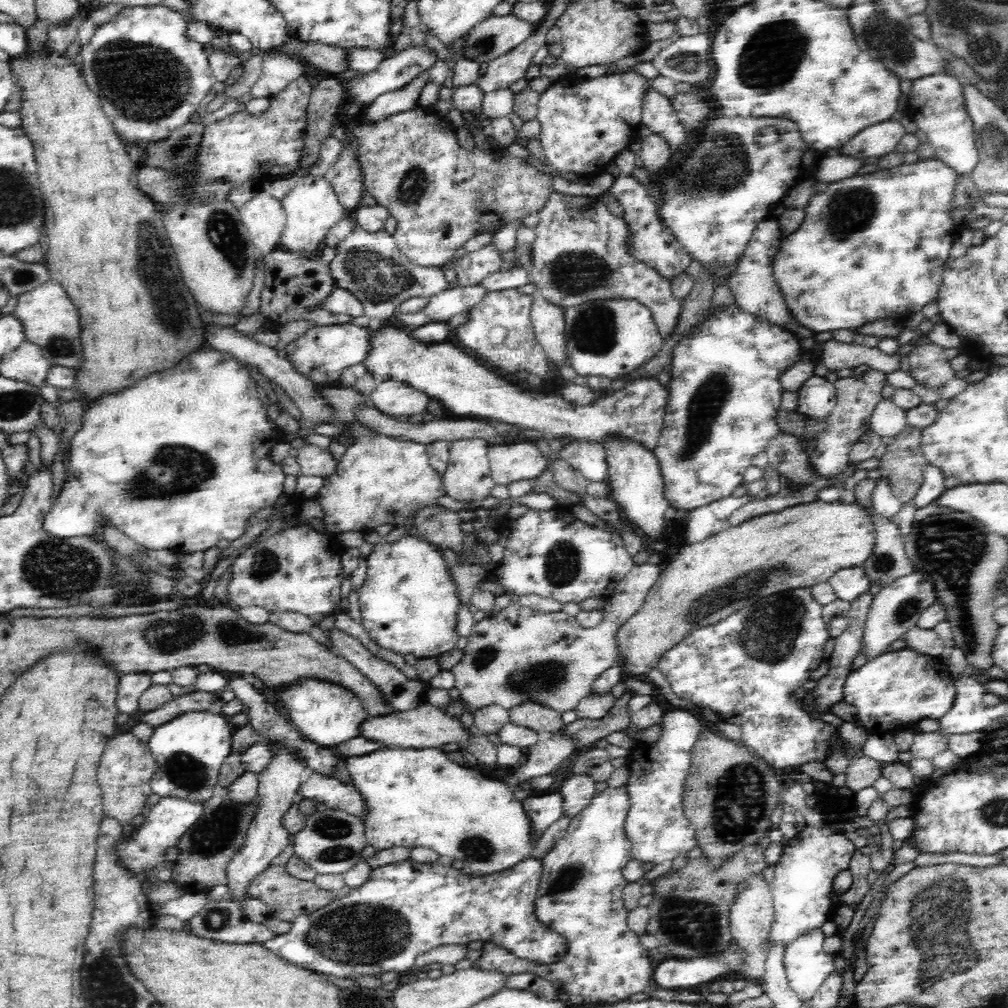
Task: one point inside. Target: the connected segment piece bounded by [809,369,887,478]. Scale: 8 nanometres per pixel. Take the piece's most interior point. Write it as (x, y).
(857, 397)

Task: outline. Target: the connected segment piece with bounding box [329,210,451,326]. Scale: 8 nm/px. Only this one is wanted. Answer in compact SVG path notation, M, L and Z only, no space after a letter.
M348 211L347 218L355 224L350 236L336 246L336 258L329 263L331 277L336 286L349 290L363 304L364 315L376 326L394 316L397 306L411 298L430 299L448 289L451 277L443 267L422 267L404 257L396 245L393 234L380 229L370 233L358 224L356 212Z

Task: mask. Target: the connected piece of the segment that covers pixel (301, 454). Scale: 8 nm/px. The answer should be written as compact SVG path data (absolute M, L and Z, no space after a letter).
M305 442L293 453L300 465L302 475L322 476L325 479L335 473L337 460L332 457L328 448L322 449Z

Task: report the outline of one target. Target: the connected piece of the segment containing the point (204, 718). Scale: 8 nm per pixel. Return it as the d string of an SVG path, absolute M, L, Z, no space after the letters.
M192 710L178 714L177 718L158 726L147 743L154 760L156 770L150 779L152 794L158 794L160 798L188 798L192 802L211 803L214 787L218 785L220 766L224 759L232 753L232 735L235 730L229 718L214 714L212 711Z

